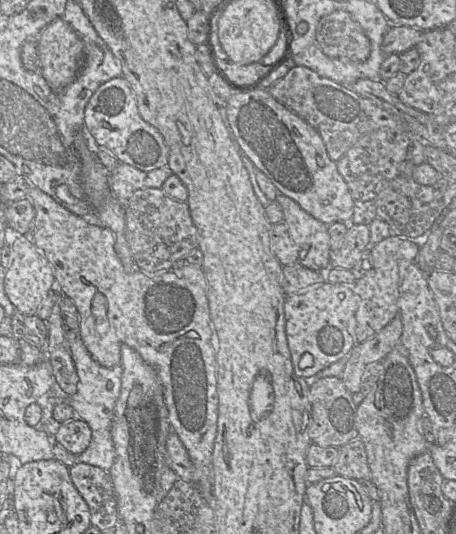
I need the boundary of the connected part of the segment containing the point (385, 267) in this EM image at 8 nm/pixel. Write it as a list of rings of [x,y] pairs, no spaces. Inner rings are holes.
[[[390,235],[377,244],[371,245],[373,268],[352,285],[353,291],[360,297],[360,303],[355,314],[356,343],[371,338],[398,315],[400,261],[415,261],[420,249],[412,239],[414,238]]]

